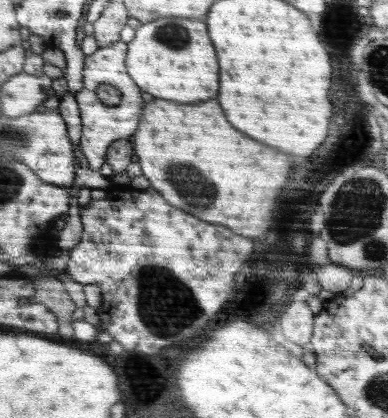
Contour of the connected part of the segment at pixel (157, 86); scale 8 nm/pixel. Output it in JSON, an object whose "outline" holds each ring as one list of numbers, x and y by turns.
{"outline":[[158,18,140,25,127,47,126,69,145,92,175,102,203,102,217,96,219,66,205,22,191,18]]}

